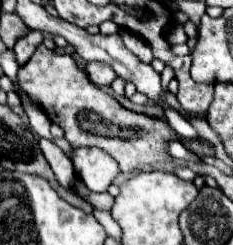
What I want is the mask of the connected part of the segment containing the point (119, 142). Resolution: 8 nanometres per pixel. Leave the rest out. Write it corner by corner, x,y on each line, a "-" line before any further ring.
40,44
30,60
19,69
18,83
34,102
42,106
50,122
58,124
66,132
64,138
74,148
98,146
116,158
122,172
136,172
144,166
174,162
174,158
166,150
168,142
172,140
180,140
188,150
196,152
200,158
216,154
216,148
208,140
188,140
180,136
168,120
132,112
120,106
110,94
106,94
88,80
86,72
76,66
70,54
54,54
54,51
46,48
44,44

